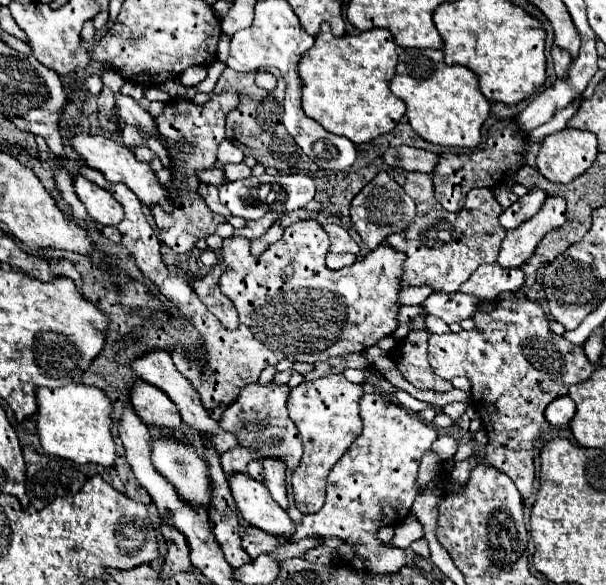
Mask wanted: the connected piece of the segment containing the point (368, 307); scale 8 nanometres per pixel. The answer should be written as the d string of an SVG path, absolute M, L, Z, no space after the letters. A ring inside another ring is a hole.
M81 167L81 175L109 191L123 205L125 219L117 225L123 235L121 243L135 255L143 275L155 283L155 287L181 311L185 319L195 325L201 335L209 369L215 373L201 373L201 367L193 367L193 361L183 355L171 357L179 373L183 373L201 395L201 403L207 411L231 405L237 399L237 393L241 393L245 385L257 381L259 373L269 365L277 365L283 359L317 363L333 355L359 353L373 347L379 339L393 335L399 327L399 291L405 253L395 251L389 245L379 245L361 261L339 271L329 271L325 267L329 235L319 221L309 219L285 227L283 237L259 257L251 255L249 241L245 237L229 237L223 241L221 255L229 269L221 275L219 287L221 293L233 301L239 313L237 331L229 331L205 309L189 285L189 277L169 271L161 261L155 231L147 223L143 207L133 191L125 185L105 181L103 173L91 167ZM327 345L337 345L337 351Z

